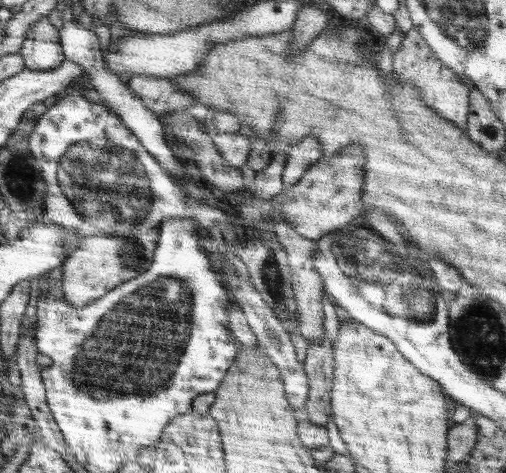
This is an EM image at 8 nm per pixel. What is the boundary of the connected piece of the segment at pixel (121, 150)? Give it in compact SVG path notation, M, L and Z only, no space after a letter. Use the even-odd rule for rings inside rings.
M70 89L64 97L58 98L56 103L47 109L37 120L34 130L29 136L30 150L42 171L42 176L44 176L46 200L43 202L43 214L51 221L66 227L72 234L79 236L79 238L102 234L129 239L138 238L138 236L146 234L154 228L160 228L162 222L165 222L167 218L193 218L196 222L199 222L202 228L206 229L214 228L214 226L220 227L221 225L228 227L229 222L226 219L226 214L224 214L220 208L215 208L211 205L208 206L208 204L204 204L204 201L199 201L193 197L189 198L185 192L182 192L182 188L164 172L164 168L156 162L157 158L144 150L144 146L142 146L141 142L138 142L138 139L137 135L135 135L129 127L121 123L116 113L111 112L100 104L96 104L96 102L86 99L86 97L82 96L80 89Z

